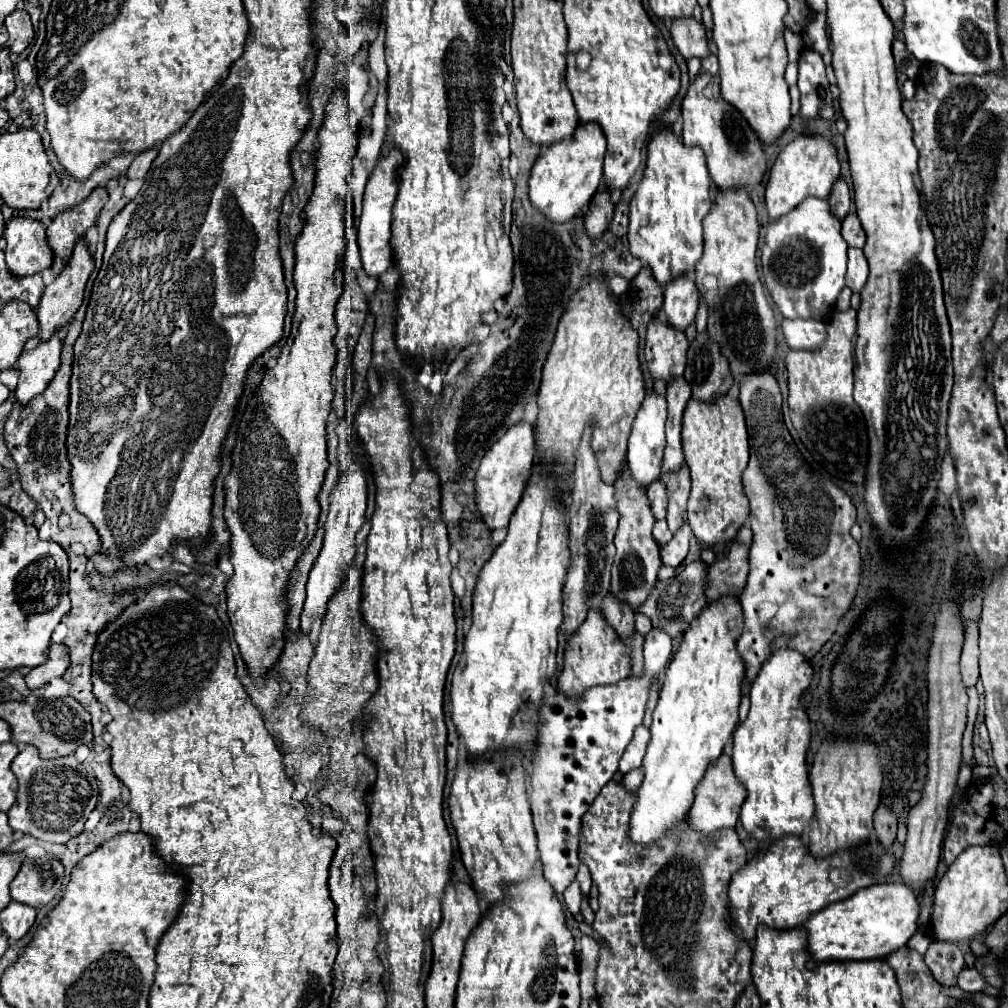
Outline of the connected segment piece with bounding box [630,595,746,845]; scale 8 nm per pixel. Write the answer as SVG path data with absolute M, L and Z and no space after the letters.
M736 595L708 601L700 615L688 625L680 647L666 667L658 705L652 713L650 743L644 755L644 783L630 817L630 837L648 845L688 815L694 789L716 757L720 757L730 733L738 725L738 707L746 679L744 659L736 649L742 633L742 607Z

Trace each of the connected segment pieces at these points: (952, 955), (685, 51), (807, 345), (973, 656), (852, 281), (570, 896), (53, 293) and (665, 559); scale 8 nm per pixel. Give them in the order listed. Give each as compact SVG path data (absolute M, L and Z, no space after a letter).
M930 941L924 961L930 967L936 981L942 985L956 985L956 973L964 967L964 957L954 943L948 941Z
M694 17L674 19L670 33L684 59L690 59L690 57L704 59L710 53L708 39L706 39L706 27Z
M782 319L780 325L790 349L816 349L824 343L826 327L816 319Z
M968 623L964 637L960 671L966 687L972 687L978 681L978 623Z
M848 249L848 273L846 273L846 285L860 293L868 279L868 261L862 253L862 249Z
M574 881L574 885L564 891L564 903L566 903L566 907L568 907L568 911L570 911L572 915L580 913L580 901L582 901L580 887L578 887L578 881Z
M80 239L76 243L76 249L74 249L66 269L52 281L52 285L48 285L44 289L42 299L40 299L40 307L36 309L36 315L38 315L38 321L40 321L40 339L42 341L48 341L58 329L62 329L66 323L72 321L72 317L76 315L78 307L82 305L84 287L86 287L86 281L88 281L92 269L94 269L94 259L92 259L86 243Z
M684 523L672 537L672 541L668 545L662 547L662 563L670 565L670 567L678 567L686 553L688 553L688 541L692 537L692 529L688 523Z

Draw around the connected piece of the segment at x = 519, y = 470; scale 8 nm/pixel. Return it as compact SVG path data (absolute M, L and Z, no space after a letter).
M516 423L512 429L504 433L482 457L480 467L476 471L476 509L484 519L484 525L490 531L502 529L508 525L522 493L526 481L530 477L530 467L534 465L536 457L536 443L534 443L534 429L528 423Z

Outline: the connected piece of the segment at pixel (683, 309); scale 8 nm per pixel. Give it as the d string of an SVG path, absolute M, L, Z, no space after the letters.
M690 275L676 277L676 281L670 281L664 287L664 305L662 305L668 323L684 331L696 317L698 297L700 297L698 287Z

